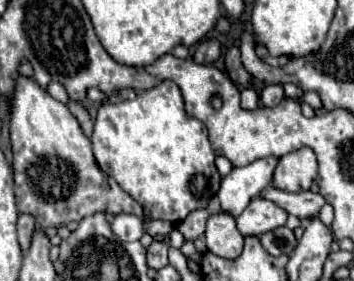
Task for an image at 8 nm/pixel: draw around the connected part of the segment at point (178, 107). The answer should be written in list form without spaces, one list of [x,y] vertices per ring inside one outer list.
[[[165,80],[155,88],[143,90],[133,100],[121,100],[115,104],[105,102],[97,110],[91,142],[93,142],[93,154],[101,170],[111,178],[115,178],[115,182],[135,202],[139,202],[153,218],[179,224],[193,210],[205,208],[219,190],[221,176],[215,168],[215,152],[209,144],[207,128],[203,126],[203,122],[199,122],[197,118],[191,118],[185,112],[181,90],[175,82]]]

